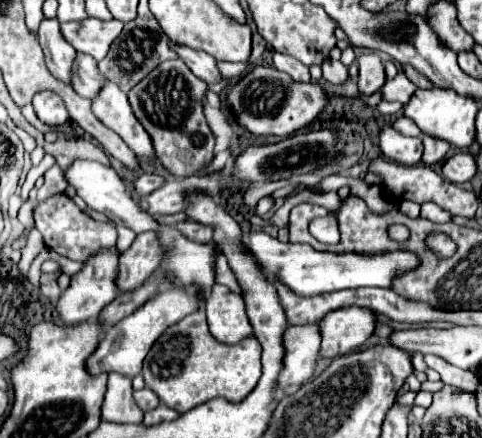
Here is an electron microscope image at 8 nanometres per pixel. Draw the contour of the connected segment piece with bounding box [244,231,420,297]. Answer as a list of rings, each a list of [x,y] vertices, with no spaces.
[[[248,231],[244,235],[244,245],[256,255],[256,259],[260,261],[260,267],[268,275],[278,277],[294,293],[304,295],[304,297],[320,295],[328,291],[340,291],[340,289],[360,289],[360,287],[390,289],[394,279],[420,267],[420,257],[412,251],[398,249],[398,251],[386,251],[386,253],[376,253],[376,255],[364,255],[364,253],[354,253],[354,251],[352,253],[316,251],[314,247],[308,247],[308,245],[282,243],[264,231]]]

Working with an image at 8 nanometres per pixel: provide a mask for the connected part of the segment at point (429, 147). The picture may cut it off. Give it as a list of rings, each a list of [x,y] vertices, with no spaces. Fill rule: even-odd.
[[[424,135],[422,141],[424,141],[422,161],[426,165],[434,165],[434,163],[442,161],[446,157],[446,153],[450,151],[450,143],[444,143],[444,139],[430,139],[430,135]]]

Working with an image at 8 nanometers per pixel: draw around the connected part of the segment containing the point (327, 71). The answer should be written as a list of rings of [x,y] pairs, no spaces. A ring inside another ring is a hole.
[[[326,59],[322,71],[324,71],[324,79],[332,85],[344,85],[348,81],[348,71],[344,71],[344,65],[340,61]]]

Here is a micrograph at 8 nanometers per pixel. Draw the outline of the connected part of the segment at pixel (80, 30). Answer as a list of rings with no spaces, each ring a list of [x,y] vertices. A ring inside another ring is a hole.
[[[86,17],[84,21],[62,23],[60,27],[62,27],[64,37],[74,45],[76,51],[88,53],[96,61],[104,59],[112,41],[122,31],[122,23],[116,19],[100,21],[100,19],[92,19],[92,17]]]

